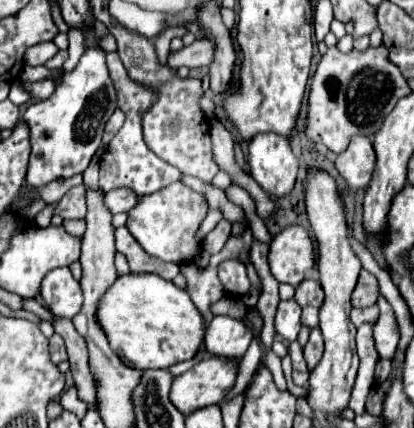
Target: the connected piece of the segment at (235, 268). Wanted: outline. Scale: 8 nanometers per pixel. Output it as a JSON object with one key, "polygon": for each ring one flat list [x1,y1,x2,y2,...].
{"polygon":[[225,260,219,264,219,280,229,296,243,296,251,288,247,268,241,260]]}

